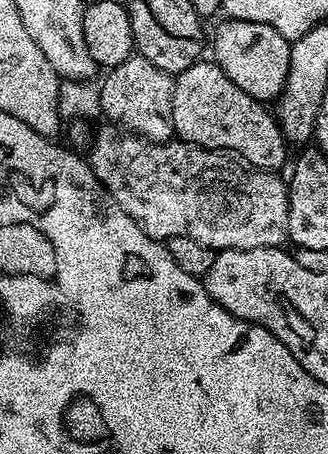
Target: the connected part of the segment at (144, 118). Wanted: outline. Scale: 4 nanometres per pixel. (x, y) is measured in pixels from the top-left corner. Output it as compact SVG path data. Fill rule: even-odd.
M138 52L132 53L121 64L106 71L107 79L101 83L100 100L102 117L124 131L138 134L149 142L170 142L176 137L171 109L175 78L167 74L157 64L149 64Z

